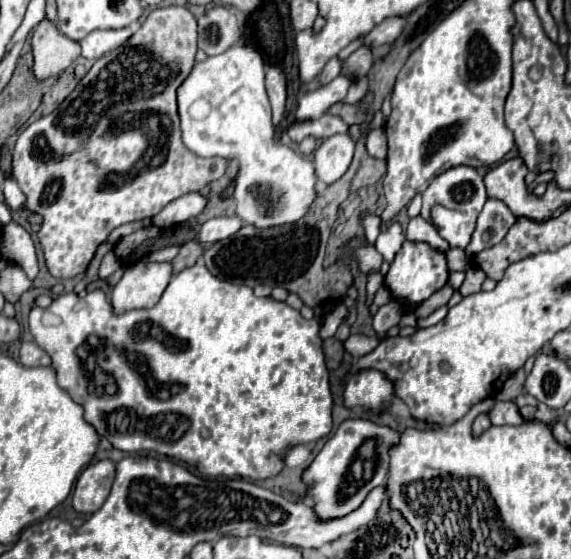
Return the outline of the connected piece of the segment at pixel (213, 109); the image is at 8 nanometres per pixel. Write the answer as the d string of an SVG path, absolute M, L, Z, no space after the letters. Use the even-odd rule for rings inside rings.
M241 43L225 53L219 53L215 57L207 57L203 63L197 63L193 67L193 73L185 79L185 85L177 91L177 103L179 103L179 117L181 117L181 131L185 145L197 153L199 157L225 157L225 159L237 159L239 163L239 175L237 185L233 191L233 199L237 205L237 217L255 227L255 229L269 229L269 227L281 227L297 223L301 217L307 215L311 209L315 197L317 197L317 177L315 177L315 165L297 155L293 149L275 145L273 141L273 121L271 121L271 105L265 93L265 59L261 51L253 43ZM259 195L271 195L271 201L275 205L273 213L265 213L265 205L259 199Z

